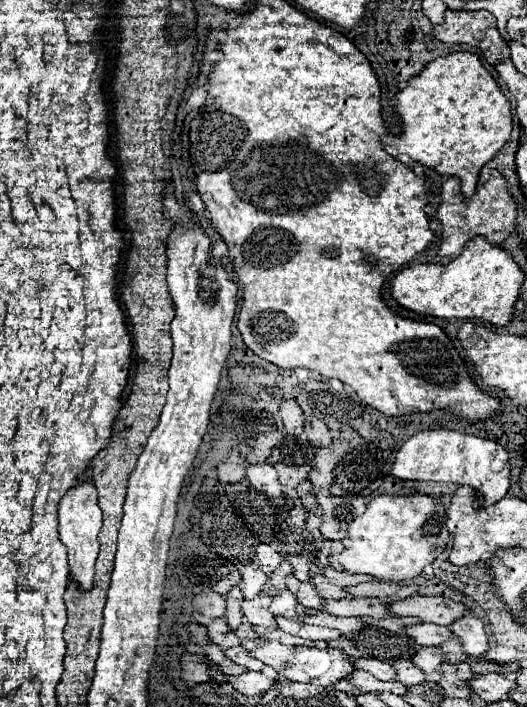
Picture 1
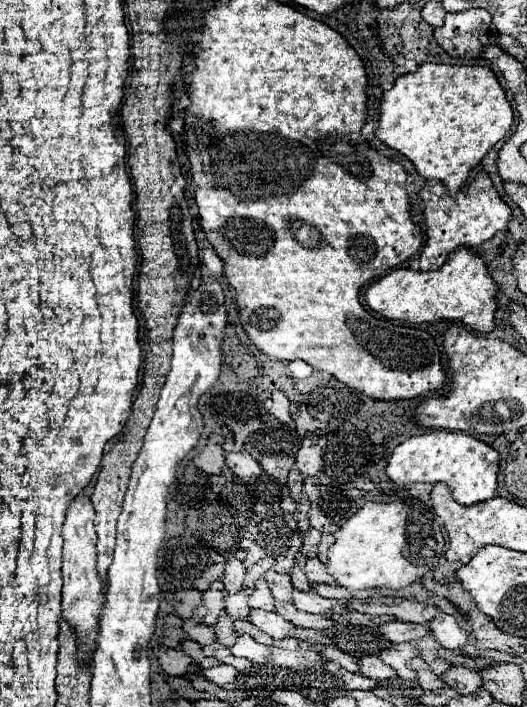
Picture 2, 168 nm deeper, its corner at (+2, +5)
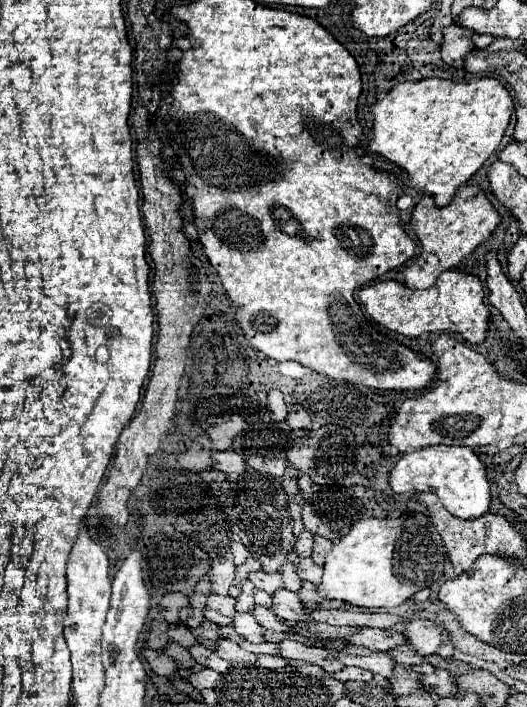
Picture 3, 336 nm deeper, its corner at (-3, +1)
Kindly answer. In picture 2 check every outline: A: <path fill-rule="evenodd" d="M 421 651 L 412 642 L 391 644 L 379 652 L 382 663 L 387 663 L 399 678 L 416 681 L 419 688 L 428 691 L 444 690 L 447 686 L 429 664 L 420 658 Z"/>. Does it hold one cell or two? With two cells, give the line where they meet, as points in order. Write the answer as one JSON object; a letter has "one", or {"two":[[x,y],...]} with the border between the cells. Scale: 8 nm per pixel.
{"A":{"two":[[419,657],[415,657],[409,663],[415,670],[416,680]]}}

